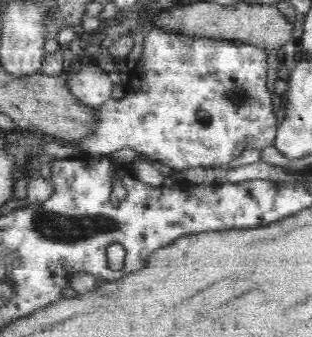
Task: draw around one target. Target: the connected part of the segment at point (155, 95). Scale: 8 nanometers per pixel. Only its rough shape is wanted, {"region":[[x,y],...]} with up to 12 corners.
{"region":[[153,26],[82,151],[167,170],[272,146],[268,51]]}

